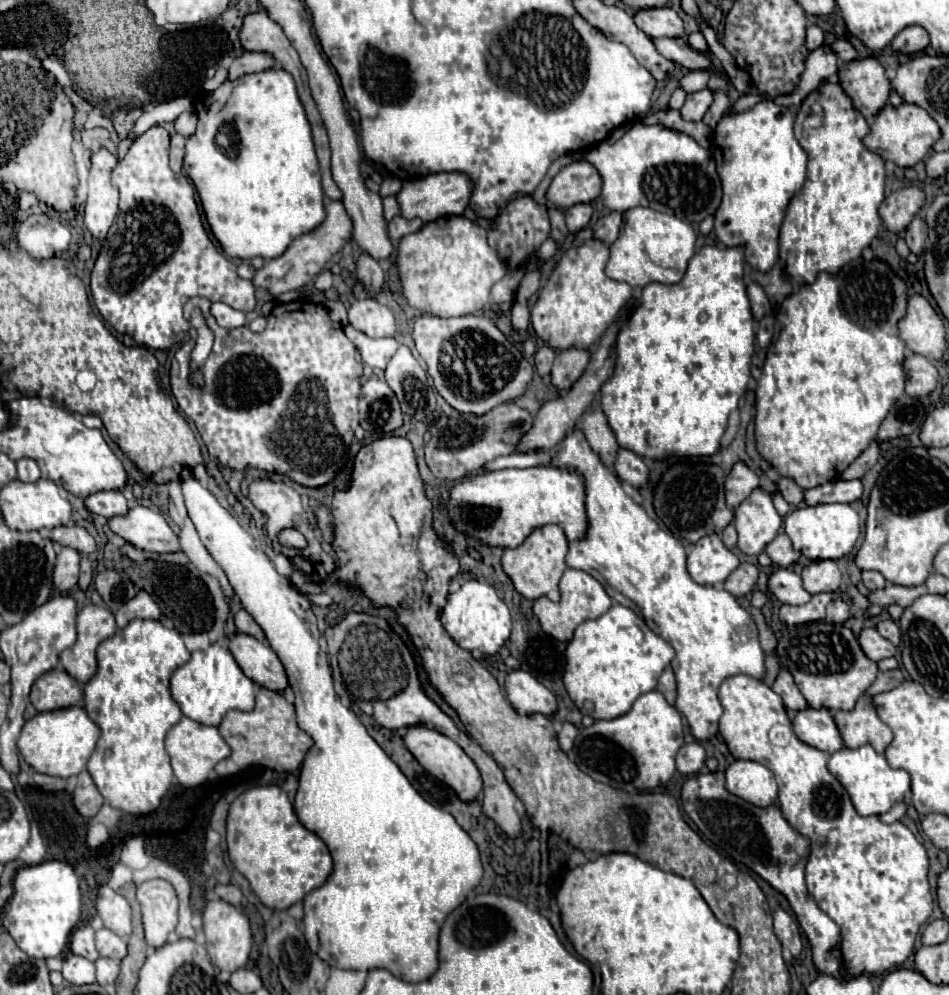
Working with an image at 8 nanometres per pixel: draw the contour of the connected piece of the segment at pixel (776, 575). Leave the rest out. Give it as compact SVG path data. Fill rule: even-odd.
M778 568L768 578L768 592L780 604L806 604L812 596L802 588L800 576L790 568Z

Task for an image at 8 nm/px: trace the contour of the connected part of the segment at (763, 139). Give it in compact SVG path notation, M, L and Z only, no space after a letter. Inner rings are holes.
M772 100L758 102L746 112L732 112L732 106L722 116L714 130L712 156L722 180L722 204L718 216L714 216L714 234L726 246L744 246L746 262L760 272L768 272L778 258L778 232L784 222L786 208L792 196L802 188L806 180L806 152L794 138L794 116L788 108L774 104Z

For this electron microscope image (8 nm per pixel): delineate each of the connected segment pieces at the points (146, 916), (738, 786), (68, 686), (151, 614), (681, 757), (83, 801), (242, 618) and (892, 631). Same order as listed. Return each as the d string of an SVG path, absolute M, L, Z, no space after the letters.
M148 880L148 882L140 884L140 886L138 886L138 894L136 894L136 898L138 898L140 908L142 908L142 922L144 922L146 944L148 944L148 946L152 946L149 948L148 957L150 954L154 954L154 950L157 950L156 948L164 946L164 944L168 942L168 934L170 934L170 932L174 932L176 922L178 922L178 898L176 898L176 892L174 892L172 884L170 884L170 882L166 882L166 880Z
M734 760L726 768L726 790L760 808L774 804L778 796L774 774L752 760Z
M62 668L42 674L30 692L30 702L38 712L72 708L82 700L82 688Z
M140 590L132 600L128 600L122 608L118 608L114 612L114 618L116 618L118 630L122 630L134 618L154 618L154 620L158 620L160 608L156 606L156 602L144 590Z
M698 742L684 744L676 756L676 770L680 774L696 774L706 760L706 752Z
M84 770L78 774L78 786L74 790L74 806L84 818L92 818L102 808L104 798L100 796L96 784L92 782L90 774Z
M238 610L238 614L234 616L234 622L236 622L236 630L240 634L250 634L250 636L254 636L260 642L266 638L264 632L262 632L262 628L256 624L256 620L246 610Z
M892 620L878 622L878 632L880 632L886 640L890 640L894 646L900 644L900 628L898 628L896 622L892 622Z

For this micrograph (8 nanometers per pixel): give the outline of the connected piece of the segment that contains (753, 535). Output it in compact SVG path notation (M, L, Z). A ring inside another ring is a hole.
M758 488L734 510L734 526L738 532L738 548L744 554L758 556L778 534L782 518L772 504L772 496Z

